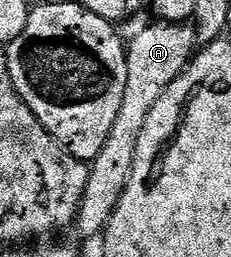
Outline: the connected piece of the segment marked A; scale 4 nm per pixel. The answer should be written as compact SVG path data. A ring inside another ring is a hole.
M152 21L152 26L147 26L135 39L130 39L127 46L127 67L129 68L129 80L125 84L125 100L121 102L121 112L117 116L117 124L113 124L113 132L109 134L109 140L105 142L105 148L90 163L91 178L87 182L83 205L77 219L77 227L85 237L91 238L94 234L102 235L111 222L113 212L121 200L121 196L127 191L127 185L131 179L131 173L135 167L137 156L137 144L141 140L141 132L145 128L145 120L149 120L149 112L161 100L161 96L182 76L183 71L190 67L197 53L197 31L194 25L181 22Z

